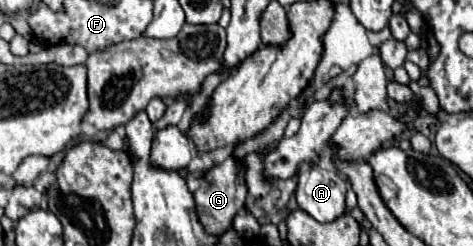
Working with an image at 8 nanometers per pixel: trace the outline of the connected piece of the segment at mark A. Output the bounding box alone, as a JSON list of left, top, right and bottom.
[297,164,347,222]

